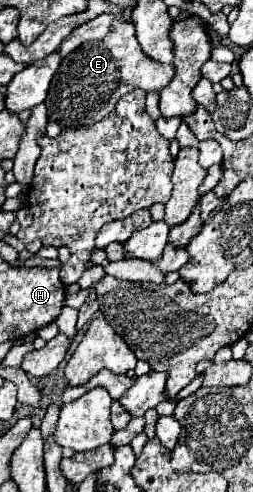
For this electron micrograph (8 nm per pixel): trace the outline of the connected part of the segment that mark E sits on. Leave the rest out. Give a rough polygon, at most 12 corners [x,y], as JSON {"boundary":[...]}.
{"boundary":[[119,16],[61,62],[45,100],[61,128],[91,126],[173,66],[145,56]]}

